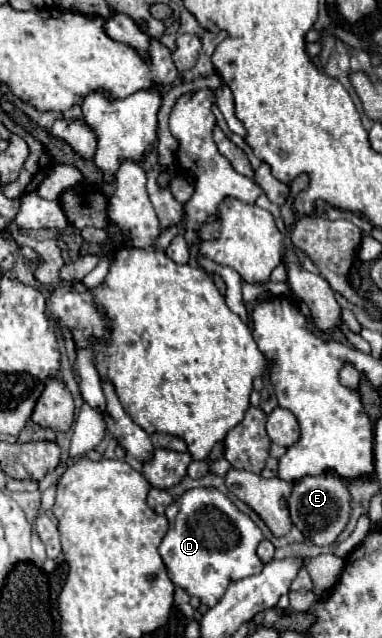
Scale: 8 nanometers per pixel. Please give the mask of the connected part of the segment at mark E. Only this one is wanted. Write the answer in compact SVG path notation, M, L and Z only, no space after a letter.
M331 472L319 476L303 476L293 484L293 490L287 498L289 516L293 526L315 546L331 546L339 534L345 530L351 516L351 494L347 484Z

